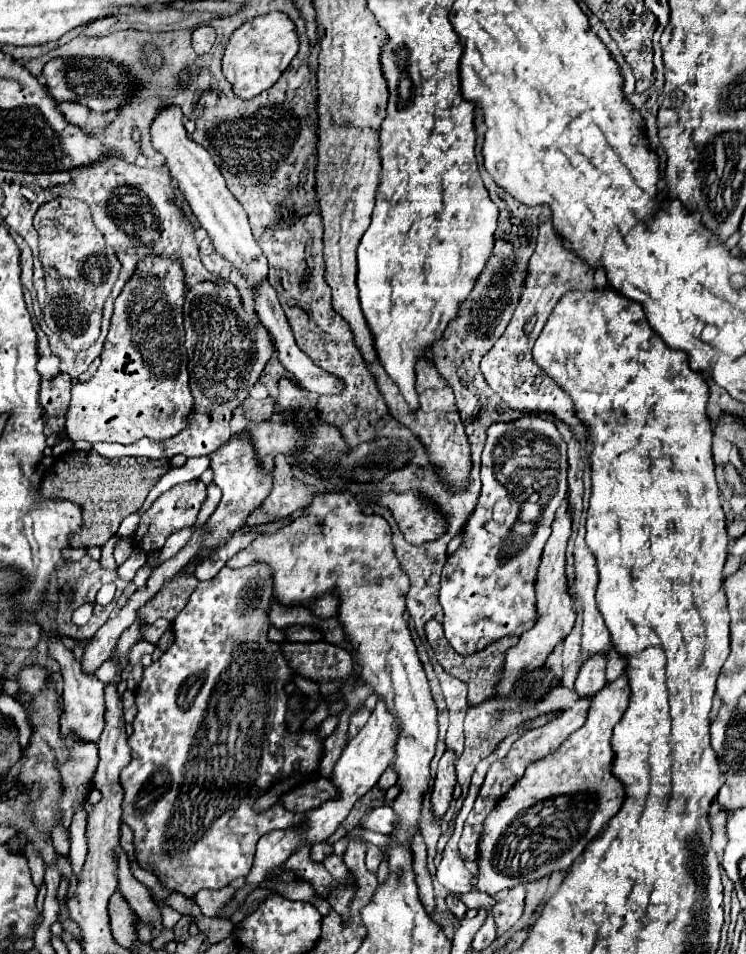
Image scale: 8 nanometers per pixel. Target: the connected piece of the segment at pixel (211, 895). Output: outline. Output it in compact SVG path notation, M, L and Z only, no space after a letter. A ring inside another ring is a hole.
M242 879L238 881L232 881L232 885L228 887L222 887L218 891L212 891L212 889L202 889L198 891L196 895L200 895L200 909L202 909L202 915L208 915L208 917L214 917L220 913L220 907L232 897L232 893L242 885Z

